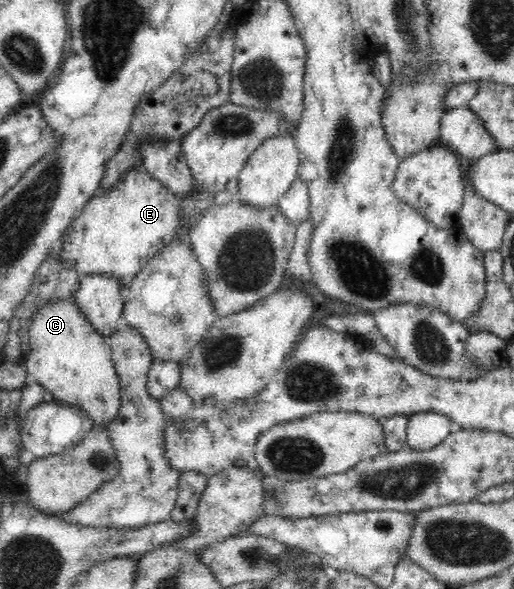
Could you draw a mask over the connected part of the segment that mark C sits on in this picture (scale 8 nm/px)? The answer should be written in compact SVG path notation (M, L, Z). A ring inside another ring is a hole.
M72 299L40 304L28 334L30 352L24 363L30 380L50 390L54 400L79 408L92 419L93 429L106 426L121 405L120 379L110 345L92 328L81 308Z

